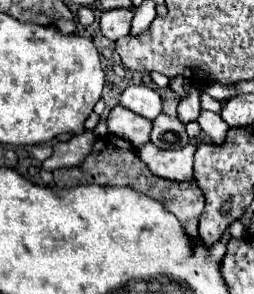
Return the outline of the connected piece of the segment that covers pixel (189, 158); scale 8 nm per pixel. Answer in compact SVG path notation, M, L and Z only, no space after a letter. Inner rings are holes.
M142 144L136 148L136 154L144 164L150 168L150 172L164 180L194 180L192 176L192 164L194 164L194 150L196 146L188 144L178 150L160 150L154 144Z

